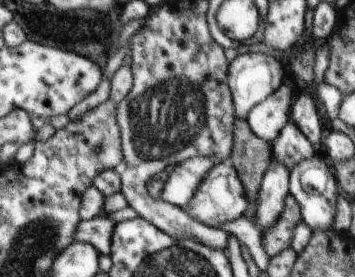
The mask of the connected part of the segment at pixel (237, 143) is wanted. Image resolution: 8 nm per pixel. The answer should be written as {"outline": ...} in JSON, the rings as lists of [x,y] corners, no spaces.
{"outline":[[[235,118],[233,148],[229,162],[235,168],[248,198],[248,208],[243,215],[252,222],[256,222],[254,216],[258,192],[264,172],[271,161],[271,146],[254,135],[245,119]]]}

